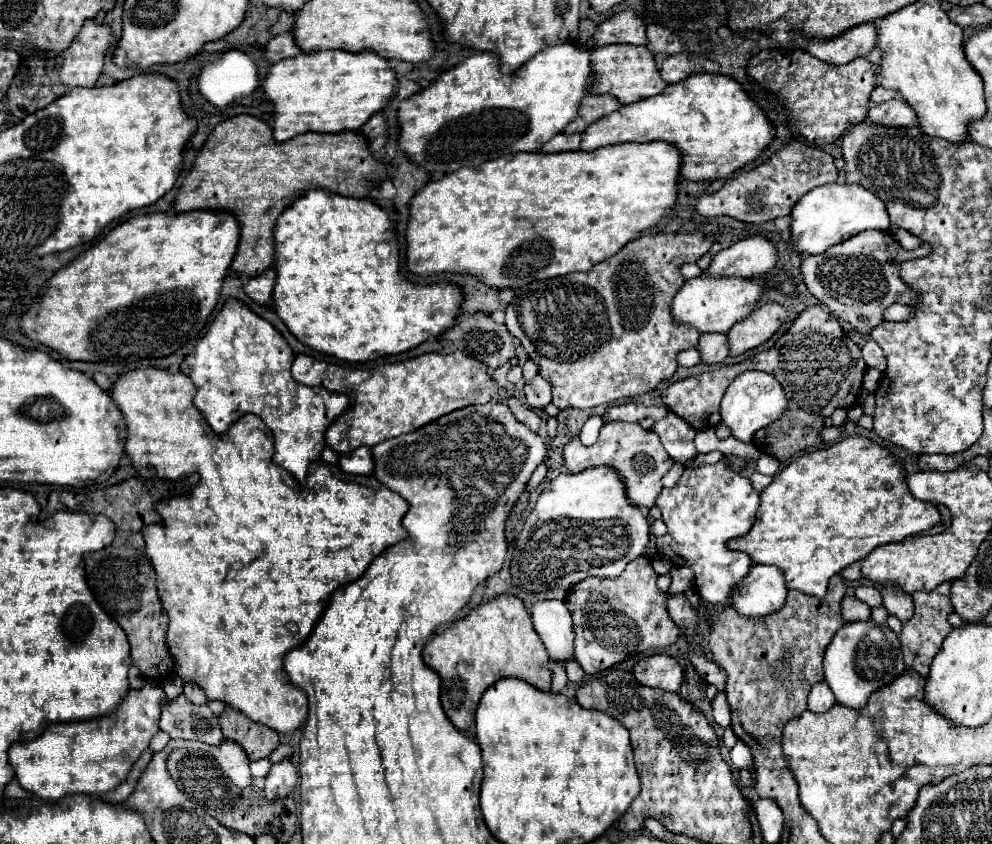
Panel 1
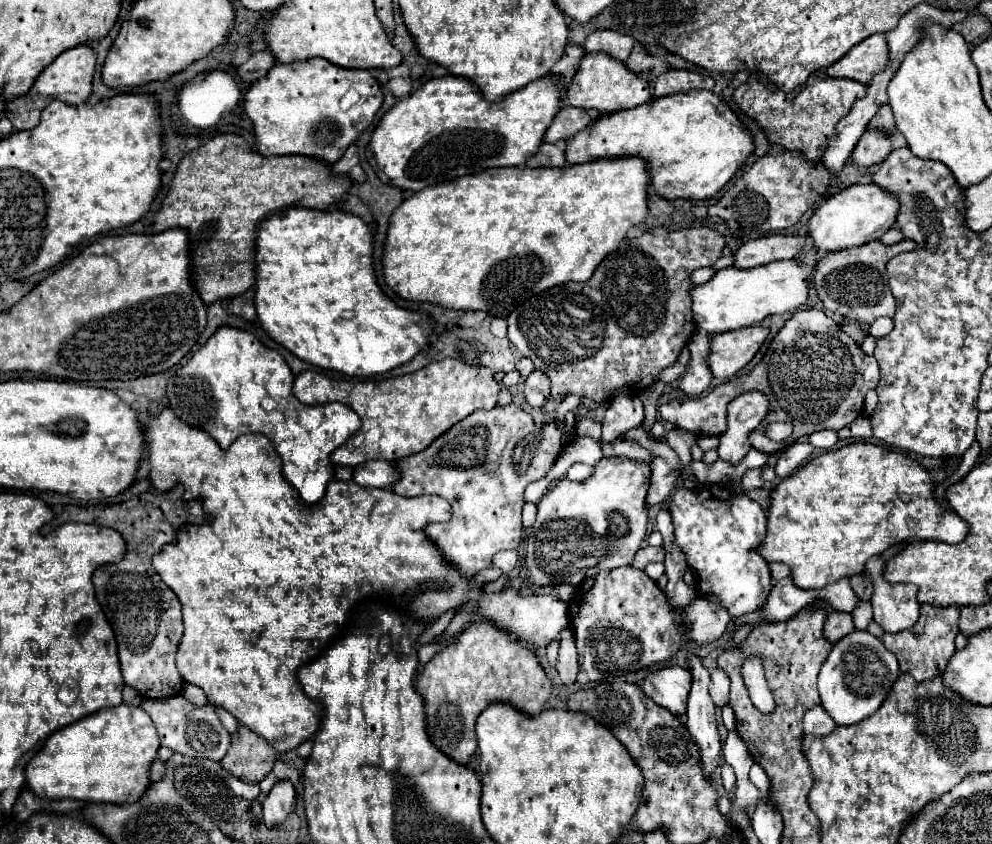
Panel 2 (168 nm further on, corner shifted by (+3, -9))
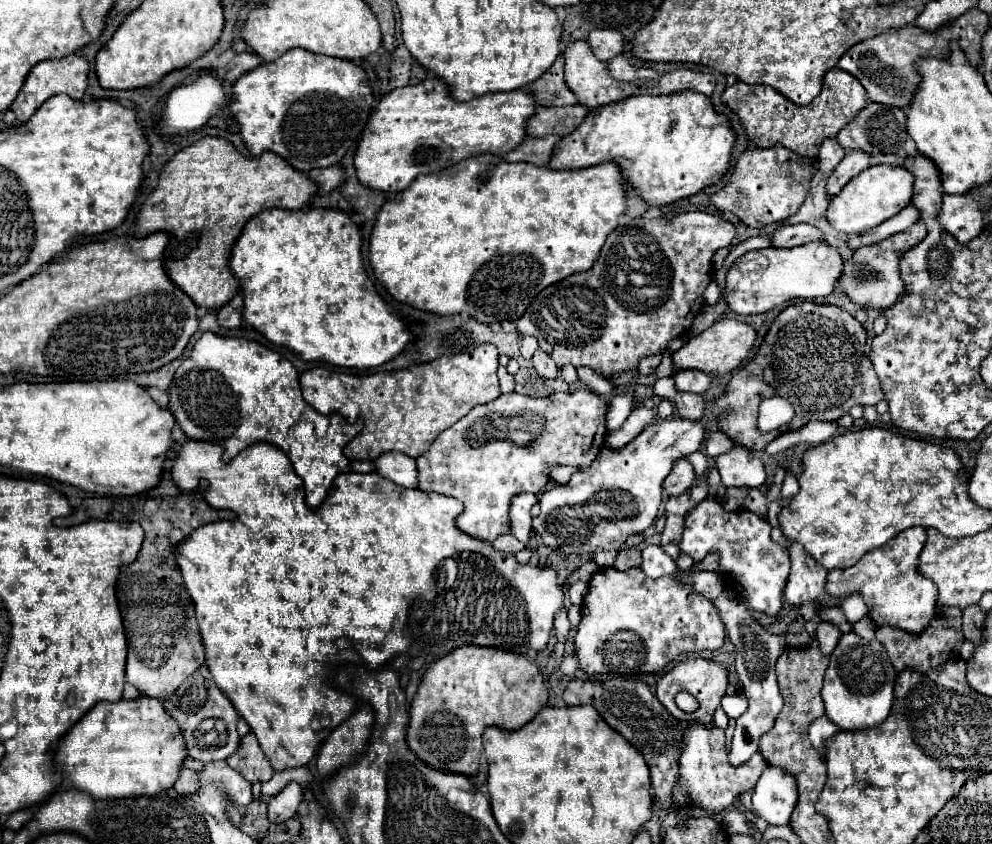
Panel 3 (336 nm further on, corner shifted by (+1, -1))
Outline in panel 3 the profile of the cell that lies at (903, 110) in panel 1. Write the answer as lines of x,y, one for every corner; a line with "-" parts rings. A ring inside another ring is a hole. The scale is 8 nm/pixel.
855,149
855,151
849,151
849,155
843,157
843,161
833,169
833,173
829,175
827,179
827,185
825,185
825,193
827,197
835,197
841,193
843,185
853,179
855,175
859,175
863,169
867,169
871,165
869,161
869,155

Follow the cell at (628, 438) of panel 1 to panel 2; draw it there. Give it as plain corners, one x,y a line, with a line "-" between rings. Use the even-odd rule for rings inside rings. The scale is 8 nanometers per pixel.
641,427
629,429
619,439
635,441
651,453
651,461
649,461
651,479
649,479
649,491
647,491
647,505
651,507
651,505
663,503
675,491
677,479
681,475
677,453
669,447
667,441
651,439

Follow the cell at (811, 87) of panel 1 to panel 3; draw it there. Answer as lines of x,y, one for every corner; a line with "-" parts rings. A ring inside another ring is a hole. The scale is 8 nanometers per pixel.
831,69
823,79
823,91
805,107
793,105
779,91
769,85
747,85
743,81
733,83
721,95
723,105
737,113
747,137
757,147
783,145
801,157
817,157
823,139
837,137
837,133
853,121
853,117
869,103
863,85
841,69

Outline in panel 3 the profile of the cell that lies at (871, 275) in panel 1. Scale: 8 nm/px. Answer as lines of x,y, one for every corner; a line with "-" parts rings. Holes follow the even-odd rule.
917,221
915,225
911,225
909,229
905,229
901,233
895,233
879,243
857,249
853,259
845,263
843,275
839,279
839,287
859,307
873,307
879,311
891,307
905,289
905,283
901,281
901,273
899,273
899,259
905,251
919,245
925,239
925,235
927,235
927,225
923,221

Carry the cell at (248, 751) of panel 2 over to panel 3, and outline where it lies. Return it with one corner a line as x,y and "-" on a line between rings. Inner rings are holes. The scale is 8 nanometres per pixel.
253,733
241,739
237,751
227,759
227,763
231,769
241,773
251,783
265,783
275,773

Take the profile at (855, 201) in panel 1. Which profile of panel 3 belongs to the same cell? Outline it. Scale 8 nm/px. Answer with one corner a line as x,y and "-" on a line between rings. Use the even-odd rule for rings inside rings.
871,165
869,169
853,177
843,187
843,191
831,199
827,219
831,227
835,227
837,231
857,235
897,215
911,203
911,197
913,197
913,175
903,165

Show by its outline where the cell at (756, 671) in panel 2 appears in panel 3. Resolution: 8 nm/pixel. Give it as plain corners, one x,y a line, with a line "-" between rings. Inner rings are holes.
723,591
713,601
713,605
717,607
717,611
721,615
721,621
727,629
727,635
729,635
731,643
735,645
735,655
737,655
735,669
737,669
739,681
743,685
743,695
749,701
747,711
737,719
735,735
733,735
733,747
731,747
731,753
729,753
731,765
741,765
741,763
749,761
749,757
753,753
759,751
761,735
765,735
773,727
775,717
779,715
779,711
783,707
783,697
779,693
777,677
775,677
775,663
777,663
777,657
787,647
787,641
785,641
785,633
765,631
757,623
757,619
753,619
749,605
745,605
741,601
741,597
737,597
737,593

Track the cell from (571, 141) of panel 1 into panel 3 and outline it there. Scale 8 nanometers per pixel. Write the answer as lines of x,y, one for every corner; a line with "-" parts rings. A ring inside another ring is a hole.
549,135
543,139
525,137
525,141
521,141
521,145
517,145
517,149
513,149
511,153
503,155
503,159
509,163
525,161
525,163
533,163
533,165
547,165
557,141
559,139
555,135

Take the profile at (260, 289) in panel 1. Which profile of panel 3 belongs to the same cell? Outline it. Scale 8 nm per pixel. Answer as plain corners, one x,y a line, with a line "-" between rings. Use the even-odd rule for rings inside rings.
235,295
227,305
223,305
217,313
217,321
223,329
235,329
241,325
243,317
241,317
241,309
243,309
243,303
241,303
241,295

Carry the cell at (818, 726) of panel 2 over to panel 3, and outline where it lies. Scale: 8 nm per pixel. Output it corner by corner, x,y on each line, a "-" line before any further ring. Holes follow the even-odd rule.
819,717
819,719
813,721
811,727
809,727
811,745
813,745
821,755
825,755
825,741
827,741
829,737
833,737
837,731
839,731
839,727
833,725
833,721
829,721
827,717

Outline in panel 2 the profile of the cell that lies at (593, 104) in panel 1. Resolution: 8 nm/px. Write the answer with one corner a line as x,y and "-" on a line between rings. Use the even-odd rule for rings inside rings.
567,105
557,113
555,121
547,129
545,141
555,143
555,141
561,141
561,139
571,139
577,131
591,125
597,117
599,117
599,113
595,109
579,109
579,107

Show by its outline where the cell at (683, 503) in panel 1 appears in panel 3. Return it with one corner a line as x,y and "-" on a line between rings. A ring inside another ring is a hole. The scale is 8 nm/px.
719,501
699,503
685,519
685,531
679,549
693,557
693,561
703,561
707,553
717,551
721,555
719,573
727,581
727,589
739,593
751,609
779,619
785,607
783,589
789,577
789,555
787,547
771,539
771,525
755,513
733,511
727,513

